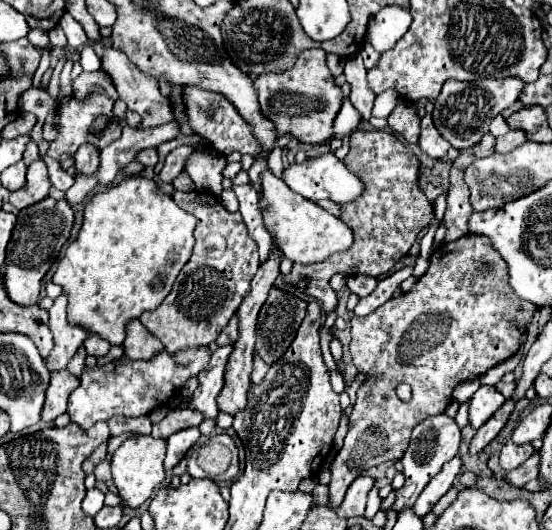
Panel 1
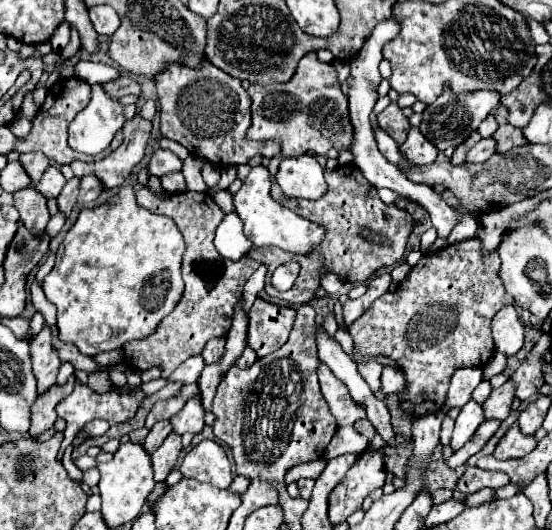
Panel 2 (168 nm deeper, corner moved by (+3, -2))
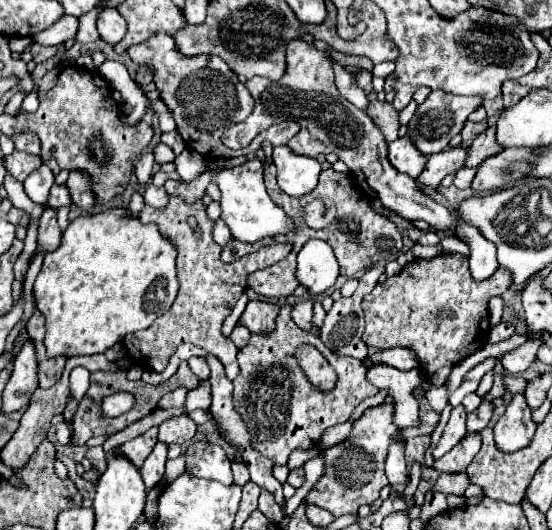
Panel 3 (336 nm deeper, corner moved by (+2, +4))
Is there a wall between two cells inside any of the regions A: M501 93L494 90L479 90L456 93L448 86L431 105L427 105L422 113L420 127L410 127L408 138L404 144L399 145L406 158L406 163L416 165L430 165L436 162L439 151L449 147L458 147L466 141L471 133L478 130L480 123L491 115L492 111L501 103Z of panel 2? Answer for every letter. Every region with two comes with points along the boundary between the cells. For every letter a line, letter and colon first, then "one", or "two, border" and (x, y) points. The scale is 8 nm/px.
A: two, border (419, 127), (421, 133), (439, 150)

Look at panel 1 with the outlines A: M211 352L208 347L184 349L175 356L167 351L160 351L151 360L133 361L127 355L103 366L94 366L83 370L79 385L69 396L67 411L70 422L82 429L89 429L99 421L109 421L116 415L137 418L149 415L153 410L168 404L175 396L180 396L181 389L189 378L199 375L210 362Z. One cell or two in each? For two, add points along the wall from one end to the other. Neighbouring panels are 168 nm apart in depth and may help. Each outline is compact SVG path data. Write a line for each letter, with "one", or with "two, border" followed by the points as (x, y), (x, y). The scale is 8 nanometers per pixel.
A: one

